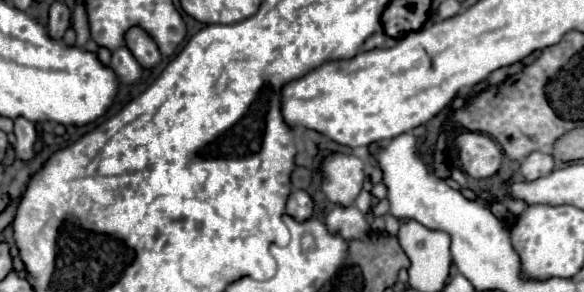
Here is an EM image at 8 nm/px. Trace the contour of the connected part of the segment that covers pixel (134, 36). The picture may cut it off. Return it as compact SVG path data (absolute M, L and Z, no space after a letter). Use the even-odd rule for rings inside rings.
M132 26L132 28L126 32L124 40L126 40L126 46L130 48L130 52L134 54L134 58L138 58L140 66L152 68L154 64L160 62L160 50L158 50L156 42L154 42L152 36L150 36L146 30L142 30L140 26Z

